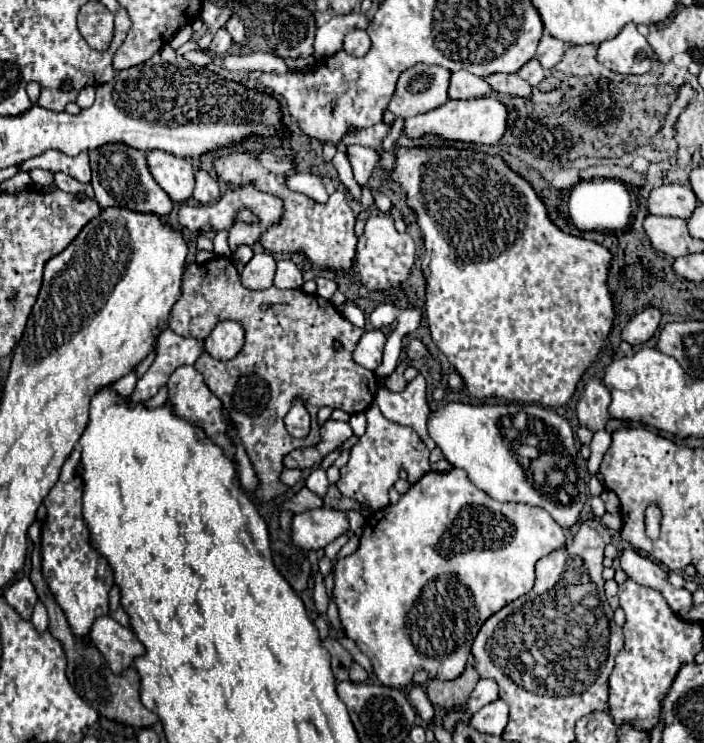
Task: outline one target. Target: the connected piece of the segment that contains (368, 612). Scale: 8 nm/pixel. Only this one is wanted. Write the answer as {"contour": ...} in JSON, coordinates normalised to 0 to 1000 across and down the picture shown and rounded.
{"contour":[[[643,630],[638,635],[607,635],[595,649],[589,649],[575,665],[570,665],[564,678],[553,678],[544,686],[538,686],[530,700],[518,700],[516,705],[516,719],[510,724],[510,738],[493,748],[476,756],[476,789],[473,789],[473,802],[482,818],[482,832],[487,840],[490,853],[507,864],[510,875],[524,883],[524,888],[530,891],[533,899],[533,910],[541,921],[555,923],[555,926],[572,926],[584,918],[587,907],[592,902],[604,902],[609,907],[609,913],[621,913],[621,915],[646,915],[663,894],[663,886],[669,880],[669,867],[680,851],[680,845],[686,843],[686,837],[709,824],[714,816],[720,816],[723,810],[734,808],[737,802],[749,799],[757,791],[757,781],[760,781],[760,756],[768,748],[777,748],[780,743],[800,738],[803,735],[803,719],[800,711],[783,697],[783,692],[766,681],[754,681],[754,678],[734,678],[734,676],[706,676],[700,673],[695,665],[689,665],[686,659],[680,659],[666,643],[663,635],[655,630]]]}

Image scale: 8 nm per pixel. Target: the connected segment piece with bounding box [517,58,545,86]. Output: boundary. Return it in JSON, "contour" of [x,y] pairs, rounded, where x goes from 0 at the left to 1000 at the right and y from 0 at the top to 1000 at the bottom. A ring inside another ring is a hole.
{"contour":[[[754,81],[751,86],[746,86],[737,97],[734,97],[743,108],[749,108],[754,116],[763,116],[771,105],[774,105],[774,94],[768,92],[768,86],[766,86],[766,81]]]}

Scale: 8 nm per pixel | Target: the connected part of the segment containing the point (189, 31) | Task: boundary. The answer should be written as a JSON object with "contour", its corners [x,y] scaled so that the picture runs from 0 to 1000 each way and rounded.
{"contour":[[[263,35],[263,38],[257,38],[257,40],[254,40],[254,43],[246,48],[246,54],[243,54],[240,59],[243,59],[243,62],[251,67],[251,65],[254,65],[257,59],[263,59],[263,57],[266,57],[271,48],[274,48],[274,38],[271,38],[271,35]]]}

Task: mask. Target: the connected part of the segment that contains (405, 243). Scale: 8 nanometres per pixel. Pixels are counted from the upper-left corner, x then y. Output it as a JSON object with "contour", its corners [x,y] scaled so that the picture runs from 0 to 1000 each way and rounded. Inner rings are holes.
{"contour":[[[553,288],[524,291],[518,299],[518,312],[507,326],[507,355],[504,355],[504,366],[507,366],[510,377],[516,380],[516,385],[524,393],[564,388],[581,374],[587,353],[589,353],[587,320],[578,312],[567,315],[561,310],[561,299]]]}

